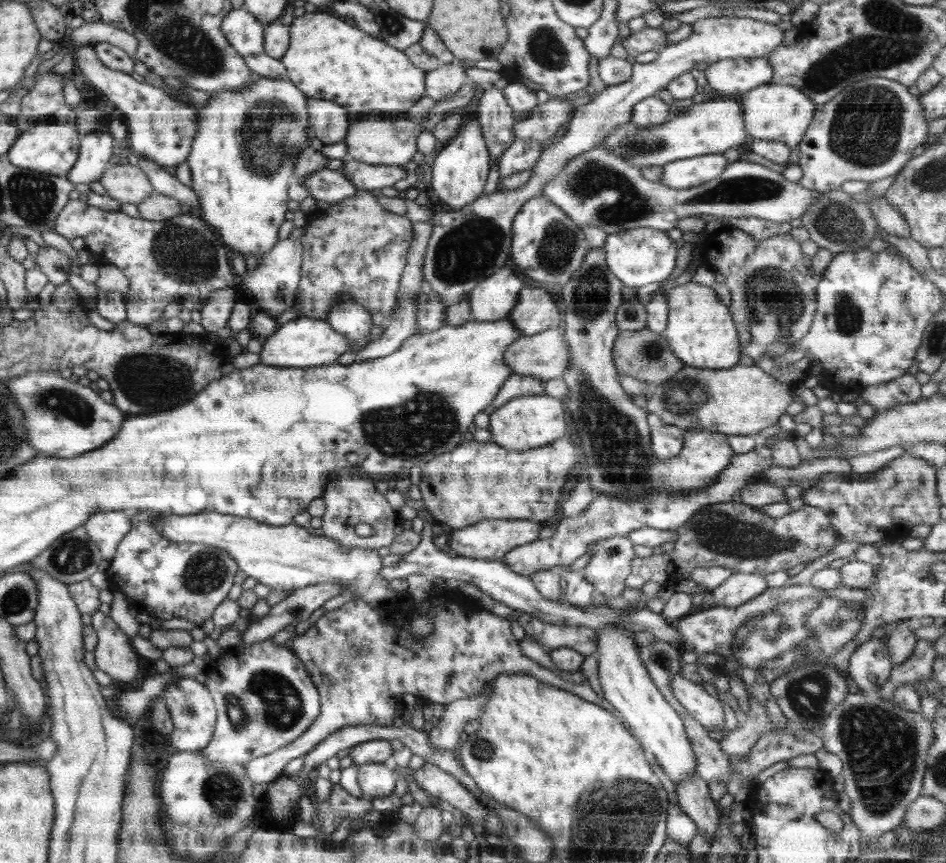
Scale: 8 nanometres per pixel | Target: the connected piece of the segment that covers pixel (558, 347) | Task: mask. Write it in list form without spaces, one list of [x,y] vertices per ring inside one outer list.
[[[559,329],[522,335],[504,352],[504,362],[512,373],[542,380],[563,376],[568,361],[567,343]]]

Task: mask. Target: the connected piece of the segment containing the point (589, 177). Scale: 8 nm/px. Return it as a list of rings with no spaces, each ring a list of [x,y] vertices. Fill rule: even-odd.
[[[600,142],[586,153],[566,161],[560,173],[544,185],[540,195],[546,196],[579,227],[596,226],[606,234],[614,234],[642,227],[667,231],[676,227],[680,219],[701,214],[727,218],[754,216],[782,224],[800,218],[824,193],[788,181],[782,173],[762,164],[739,160],[726,165],[722,174],[710,182],[674,190],[648,180],[641,169],[628,163],[626,158],[610,153]]]

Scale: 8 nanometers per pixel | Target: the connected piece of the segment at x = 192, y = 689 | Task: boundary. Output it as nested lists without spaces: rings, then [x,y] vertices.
[[[180,677],[178,681],[166,683],[161,697],[166,702],[174,725],[174,730],[170,733],[172,746],[180,752],[206,747],[214,734],[217,708],[205,683],[200,683],[194,678]]]

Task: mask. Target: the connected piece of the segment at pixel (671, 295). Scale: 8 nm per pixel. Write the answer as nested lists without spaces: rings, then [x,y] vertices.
[[[693,282],[678,285],[668,292],[667,302],[669,316],[662,334],[685,366],[726,369],[739,364],[741,345],[736,324],[712,287]]]

